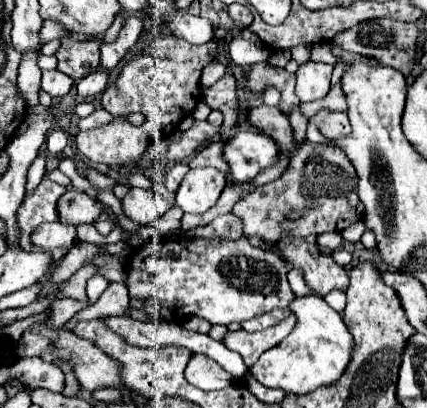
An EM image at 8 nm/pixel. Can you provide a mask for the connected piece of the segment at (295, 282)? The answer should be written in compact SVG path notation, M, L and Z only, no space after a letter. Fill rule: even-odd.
M292 269L290 273L288 273L288 281L290 281L290 287L292 287L292 291L294 291L296 295L306 295L306 293L310 293L310 289L306 289L304 275L301 270Z

